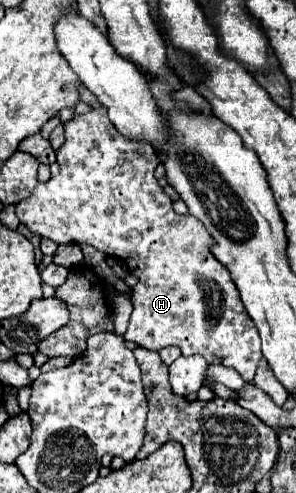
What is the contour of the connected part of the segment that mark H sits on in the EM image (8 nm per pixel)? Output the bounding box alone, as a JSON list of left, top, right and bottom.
[16,106,262,382]

